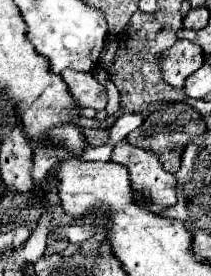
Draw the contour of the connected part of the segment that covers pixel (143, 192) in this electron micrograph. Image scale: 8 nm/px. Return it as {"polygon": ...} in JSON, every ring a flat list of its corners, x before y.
{"polygon":[[121,140,113,148,109,160,127,168,131,190,137,200,151,200,159,206,175,204,175,176,163,172,163,166,153,152,145,152,137,146,131,146,127,140]]}

